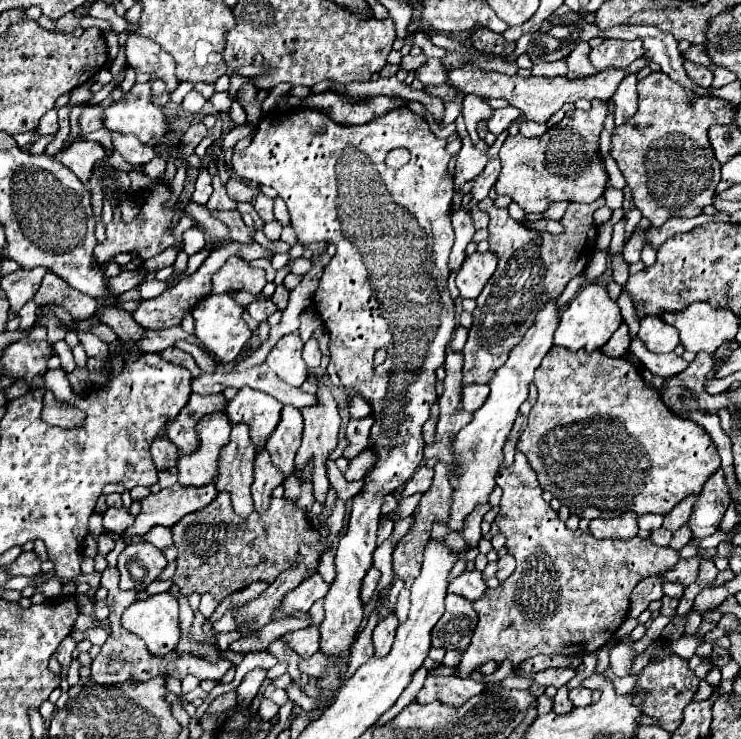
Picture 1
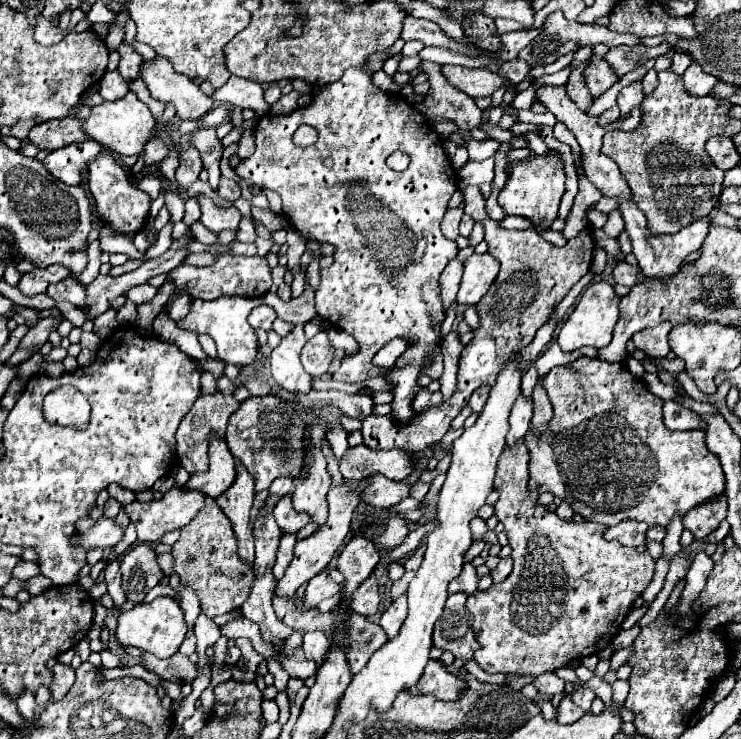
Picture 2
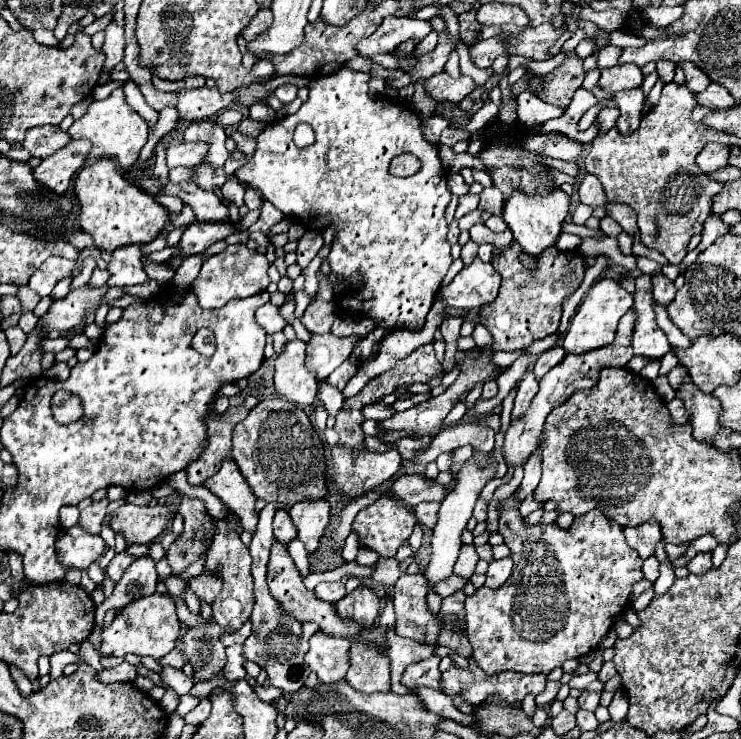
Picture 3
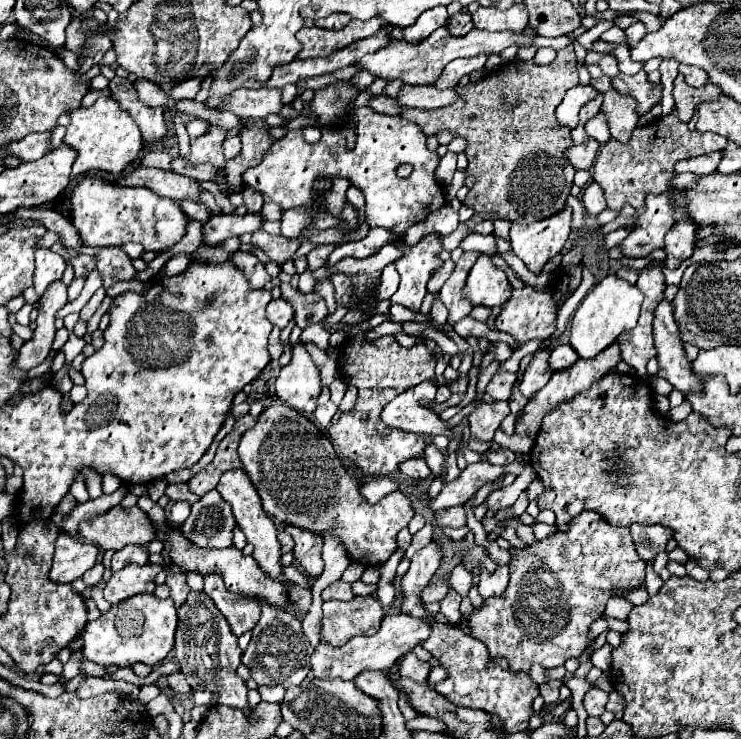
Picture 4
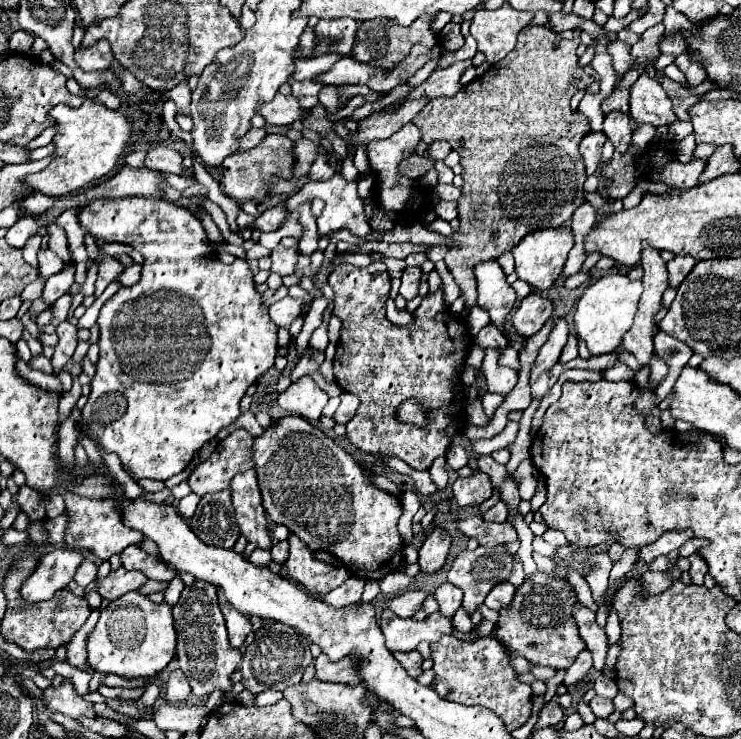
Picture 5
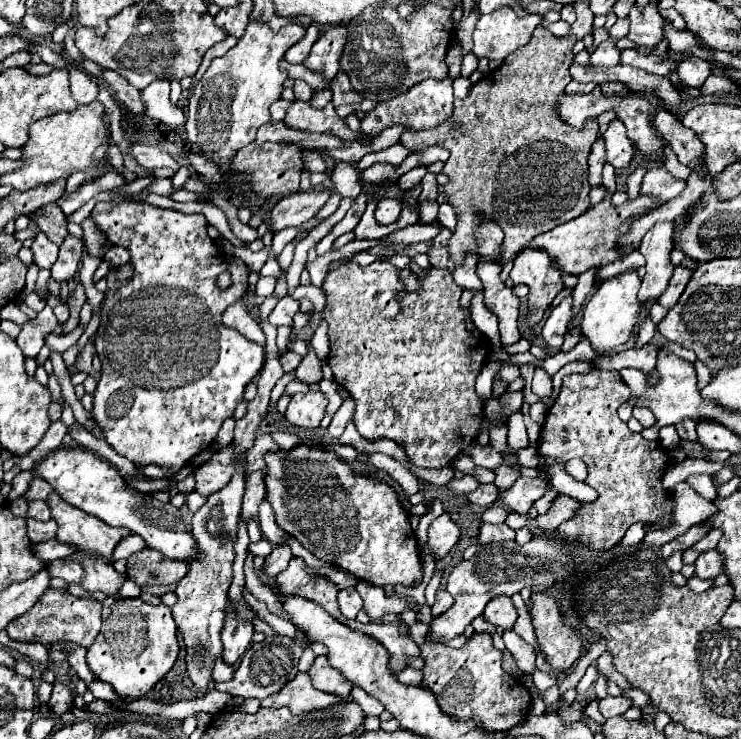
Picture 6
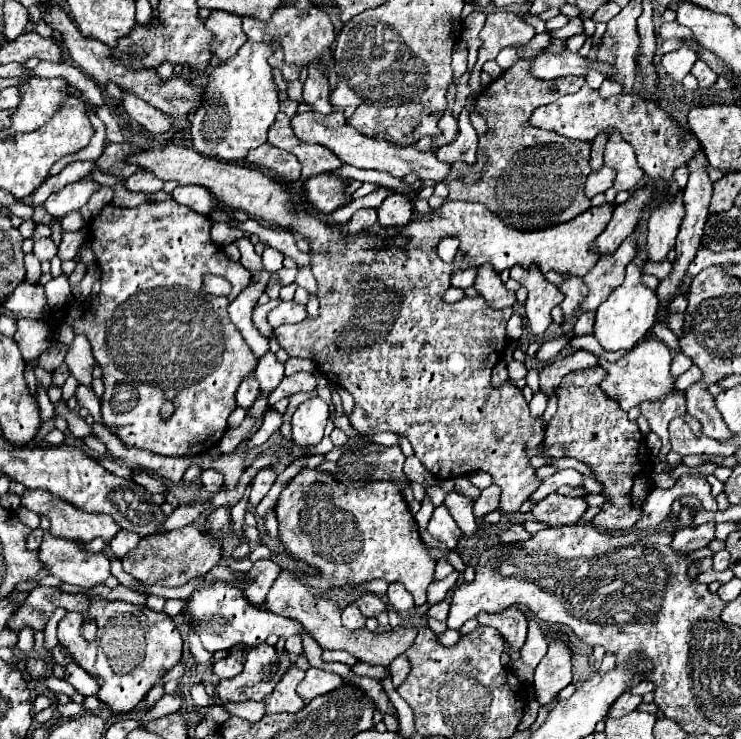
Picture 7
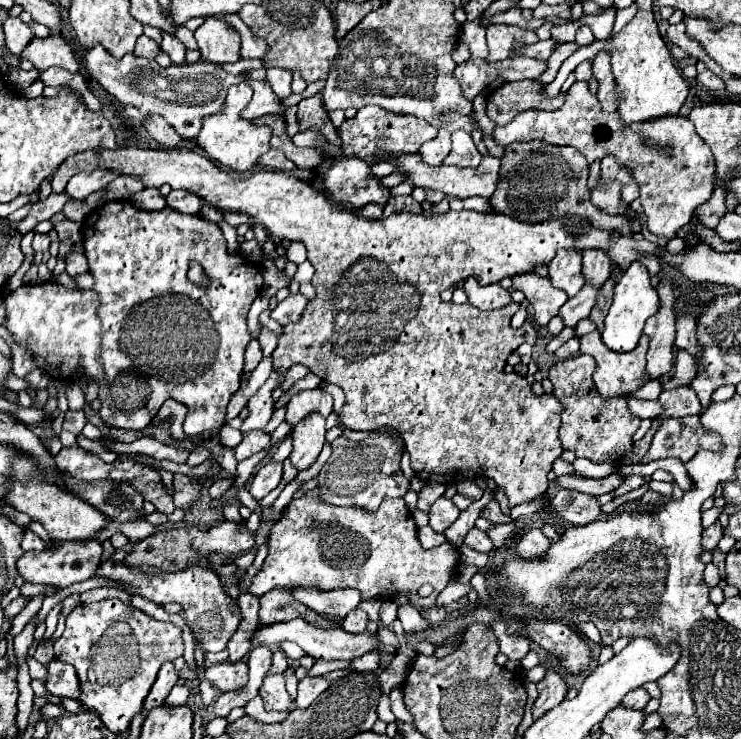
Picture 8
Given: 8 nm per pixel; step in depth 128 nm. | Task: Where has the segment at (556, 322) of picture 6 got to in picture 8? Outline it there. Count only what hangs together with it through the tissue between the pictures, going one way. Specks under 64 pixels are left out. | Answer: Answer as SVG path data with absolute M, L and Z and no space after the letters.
M560 250L554 260L548 264L550 268L550 280L556 288L564 290L568 296L576 296L580 288L584 286L584 274L582 274L582 260L578 252Z

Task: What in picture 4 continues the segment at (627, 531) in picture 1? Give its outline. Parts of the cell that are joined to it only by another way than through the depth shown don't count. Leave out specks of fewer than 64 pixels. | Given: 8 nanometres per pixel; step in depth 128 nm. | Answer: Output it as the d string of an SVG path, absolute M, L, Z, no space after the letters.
M632 524L630 530L632 530L632 540L638 548L638 554L646 562L652 560L656 554L664 552L666 542L672 538L672 530L658 524L652 524L652 526Z

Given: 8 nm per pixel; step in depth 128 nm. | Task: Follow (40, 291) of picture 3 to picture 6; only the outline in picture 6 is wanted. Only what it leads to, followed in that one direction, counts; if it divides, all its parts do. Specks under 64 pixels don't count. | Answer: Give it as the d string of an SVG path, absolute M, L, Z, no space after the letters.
M38 232L32 244L32 254L34 254L34 262L38 264L38 268L52 268L52 264L56 264L56 256L58 256L58 246L52 244L46 234Z

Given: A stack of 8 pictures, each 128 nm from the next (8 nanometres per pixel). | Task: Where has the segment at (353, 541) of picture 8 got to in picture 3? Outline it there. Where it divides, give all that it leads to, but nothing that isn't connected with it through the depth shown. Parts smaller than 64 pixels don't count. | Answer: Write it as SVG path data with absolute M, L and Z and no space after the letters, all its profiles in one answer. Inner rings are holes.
M264 398L260 400L248 416L236 424L232 432L232 458L236 460L242 476L252 488L254 496L264 498L266 502L276 500L280 508L288 508L300 500L314 500L326 496L324 486L324 448L322 438L314 432L306 412L298 404L288 404L282 398ZM396 500L392 504L372 504L360 510L352 530L358 532L360 544L376 550L384 558L392 558L398 548L410 538L416 524L412 510Z

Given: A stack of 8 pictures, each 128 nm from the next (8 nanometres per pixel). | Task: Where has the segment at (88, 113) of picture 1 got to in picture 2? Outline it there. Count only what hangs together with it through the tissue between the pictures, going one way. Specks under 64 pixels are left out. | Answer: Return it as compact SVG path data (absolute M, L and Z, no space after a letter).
M64 118L64 120L46 120L44 124L36 124L30 130L28 140L40 150L56 150L74 142L84 142L84 120L80 118Z

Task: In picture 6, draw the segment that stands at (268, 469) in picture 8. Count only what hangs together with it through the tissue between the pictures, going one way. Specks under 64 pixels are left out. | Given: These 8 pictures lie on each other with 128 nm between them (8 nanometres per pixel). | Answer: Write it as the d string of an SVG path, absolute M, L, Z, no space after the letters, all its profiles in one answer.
M256 470L256 472L246 476L246 492L242 498L242 522L244 524L258 516L258 508L260 508L264 496L266 496L264 472Z

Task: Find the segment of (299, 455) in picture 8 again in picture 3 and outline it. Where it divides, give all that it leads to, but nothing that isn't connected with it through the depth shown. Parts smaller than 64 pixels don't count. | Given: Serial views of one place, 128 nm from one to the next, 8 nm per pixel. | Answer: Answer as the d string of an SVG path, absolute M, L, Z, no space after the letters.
M292 340L284 344L282 354L274 360L274 388L278 394L300 406L310 406L318 392L318 380L304 368L306 342Z

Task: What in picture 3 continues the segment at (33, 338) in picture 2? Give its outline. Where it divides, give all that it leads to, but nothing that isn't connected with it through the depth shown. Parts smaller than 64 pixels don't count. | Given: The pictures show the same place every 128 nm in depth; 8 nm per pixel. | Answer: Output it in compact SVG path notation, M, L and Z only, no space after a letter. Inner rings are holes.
M194 222L194 224L182 234L180 242L176 244L176 248L180 248L182 254L170 258L166 264L168 264L172 270L176 270L176 268L184 262L184 258L188 258L188 256L192 256L192 254L198 254L198 252L204 252L210 244L226 238L226 236L232 234L232 232L234 232L232 222L228 222L228 224L202 224L202 222ZM108 284L96 288L96 286L84 286L72 290L66 298L54 300L52 308L38 320L36 330L48 332L48 330L70 330L74 324L82 324L88 314L96 312L98 306L102 304L104 294L108 292Z

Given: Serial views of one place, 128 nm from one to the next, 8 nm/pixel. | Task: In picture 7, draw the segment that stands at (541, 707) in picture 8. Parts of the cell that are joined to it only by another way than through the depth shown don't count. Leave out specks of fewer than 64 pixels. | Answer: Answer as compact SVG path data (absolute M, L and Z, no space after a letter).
M552 638L548 644L548 652L536 668L534 688L540 704L548 704L562 688L566 688L572 680L572 652L570 648Z

